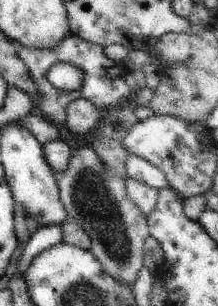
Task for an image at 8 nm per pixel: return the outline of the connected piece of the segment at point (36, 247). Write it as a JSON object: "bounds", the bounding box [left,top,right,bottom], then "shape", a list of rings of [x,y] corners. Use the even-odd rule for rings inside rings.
{"bounds":[18,224,63,277],"shape":[[[63,224],[62,225],[47,225],[44,227],[34,228],[31,237],[26,244],[23,255],[21,255],[18,263],[18,270],[23,277],[29,269],[33,259],[49,249],[57,243],[63,242]]]}

